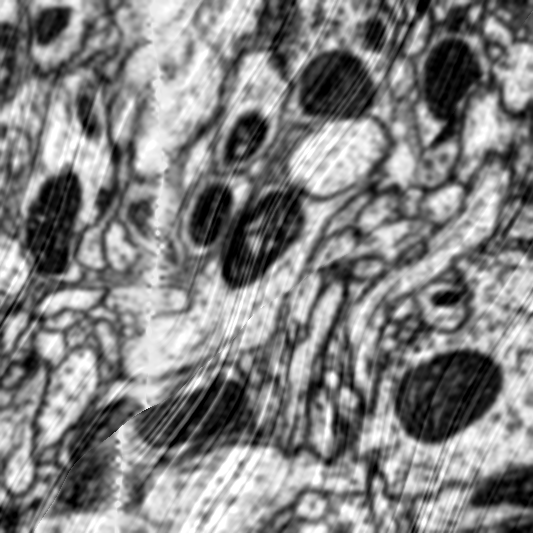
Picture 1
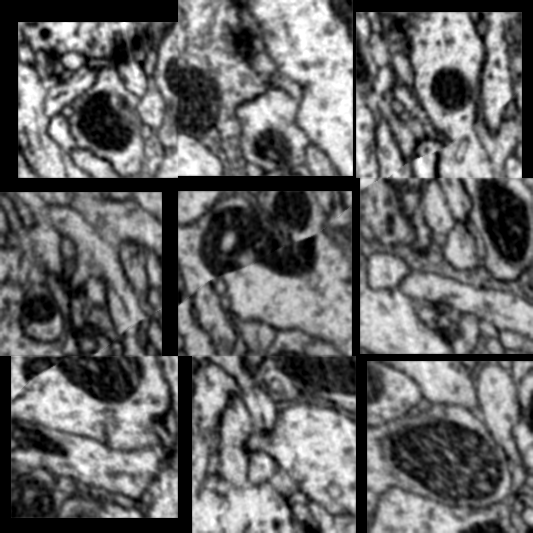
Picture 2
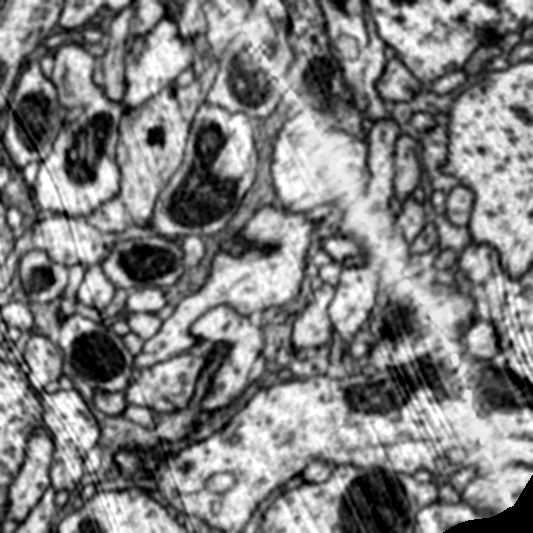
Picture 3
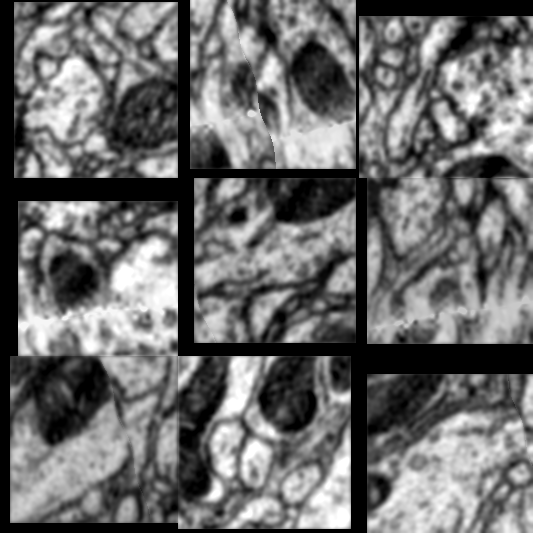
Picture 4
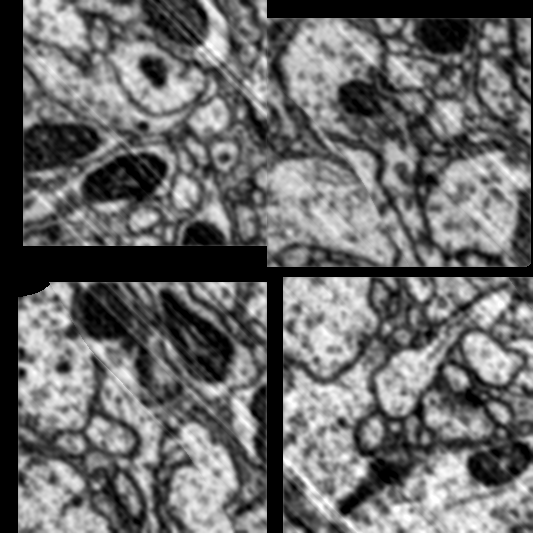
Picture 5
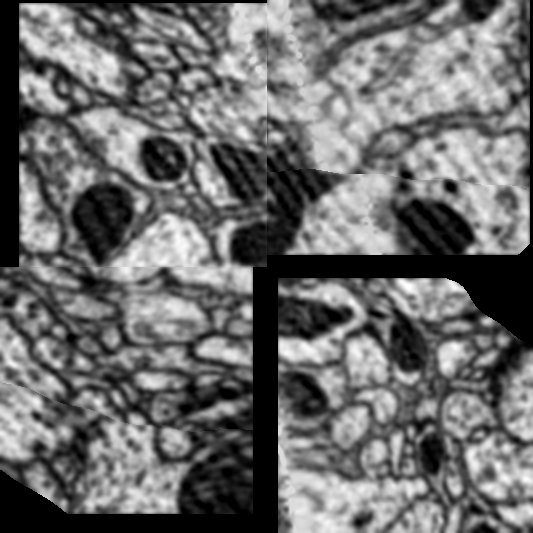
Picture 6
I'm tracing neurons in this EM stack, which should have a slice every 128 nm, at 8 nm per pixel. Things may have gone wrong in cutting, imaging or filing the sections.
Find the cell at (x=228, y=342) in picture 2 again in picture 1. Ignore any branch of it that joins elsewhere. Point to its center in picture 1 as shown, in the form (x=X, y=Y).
(x=337, y=249)

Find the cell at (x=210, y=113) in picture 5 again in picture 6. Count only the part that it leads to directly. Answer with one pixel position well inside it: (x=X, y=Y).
(x=367, y=361)

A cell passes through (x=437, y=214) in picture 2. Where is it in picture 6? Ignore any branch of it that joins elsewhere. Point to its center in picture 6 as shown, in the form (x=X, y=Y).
(x=385, y=405)

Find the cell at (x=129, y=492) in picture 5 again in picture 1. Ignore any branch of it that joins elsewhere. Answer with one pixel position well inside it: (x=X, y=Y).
(x=372, y=217)

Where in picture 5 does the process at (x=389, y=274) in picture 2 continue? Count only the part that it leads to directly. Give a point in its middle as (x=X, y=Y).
(x=141, y=219)

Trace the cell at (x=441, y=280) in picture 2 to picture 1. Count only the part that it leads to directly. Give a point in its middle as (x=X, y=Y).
(x=79, y=299)

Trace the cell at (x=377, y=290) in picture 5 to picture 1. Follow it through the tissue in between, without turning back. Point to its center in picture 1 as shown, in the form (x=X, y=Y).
(x=441, y=203)

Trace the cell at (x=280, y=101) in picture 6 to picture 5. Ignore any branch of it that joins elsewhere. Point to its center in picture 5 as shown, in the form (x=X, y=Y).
(x=488, y=360)

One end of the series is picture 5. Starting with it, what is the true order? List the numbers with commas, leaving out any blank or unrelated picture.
5, 3, 6, 4, 1, 2

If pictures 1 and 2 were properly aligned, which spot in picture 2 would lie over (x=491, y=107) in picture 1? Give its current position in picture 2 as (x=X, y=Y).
(x=50, y=121)

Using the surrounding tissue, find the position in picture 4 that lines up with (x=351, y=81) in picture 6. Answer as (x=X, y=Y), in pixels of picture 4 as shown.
(x=486, y=423)

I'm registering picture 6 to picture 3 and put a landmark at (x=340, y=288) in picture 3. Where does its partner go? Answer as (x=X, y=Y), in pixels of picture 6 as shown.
(x=219, y=331)

